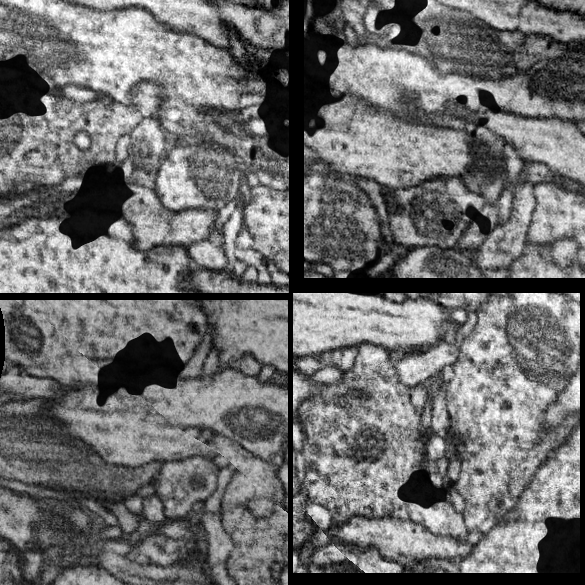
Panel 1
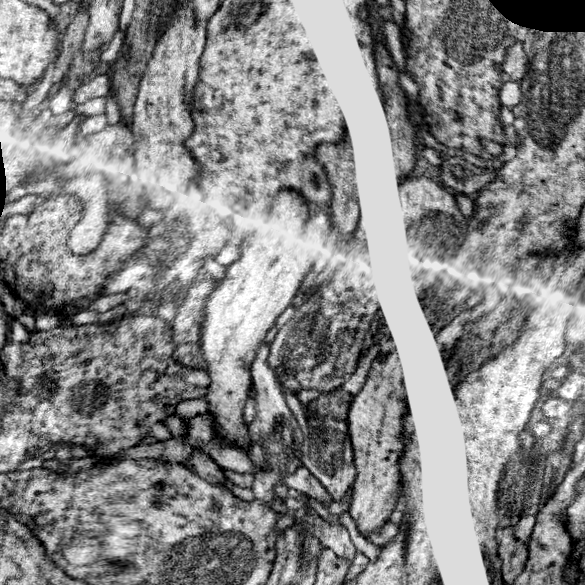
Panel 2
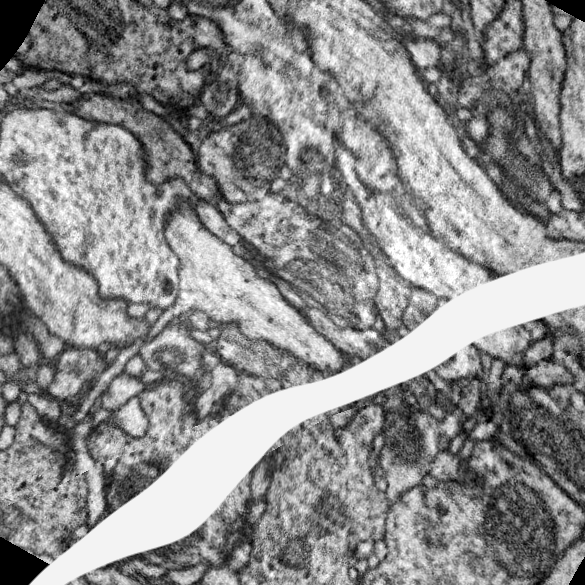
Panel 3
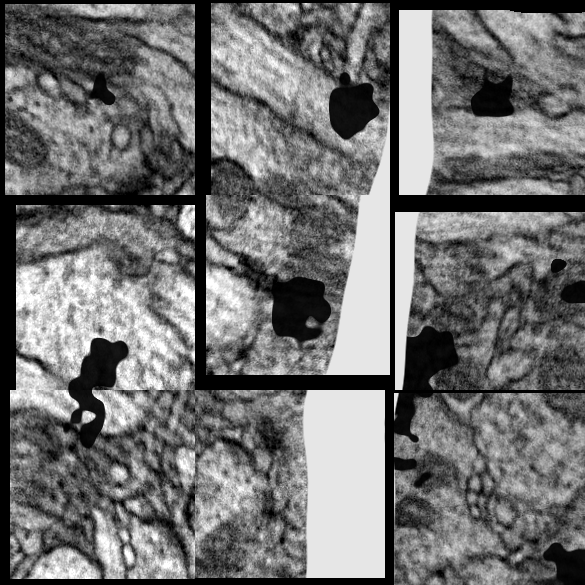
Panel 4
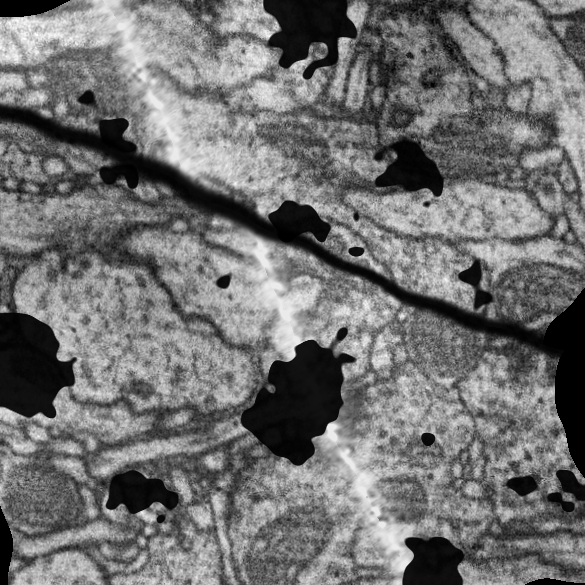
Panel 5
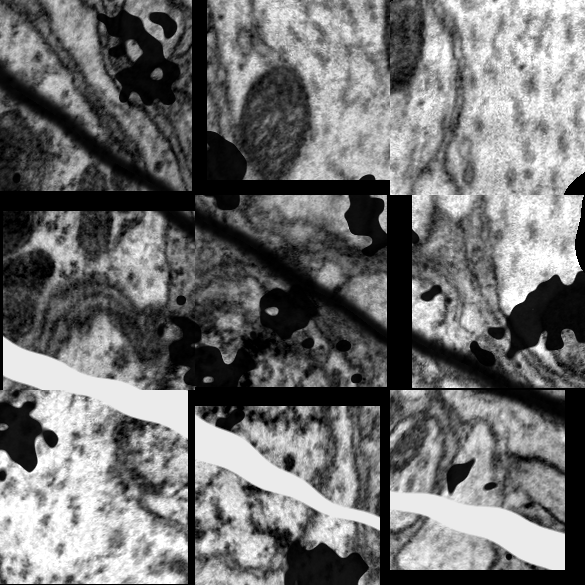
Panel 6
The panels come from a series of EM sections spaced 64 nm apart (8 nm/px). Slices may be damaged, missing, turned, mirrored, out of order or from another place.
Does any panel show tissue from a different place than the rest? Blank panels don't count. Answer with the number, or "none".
6

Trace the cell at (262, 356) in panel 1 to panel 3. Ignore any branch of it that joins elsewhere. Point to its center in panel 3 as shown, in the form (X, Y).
(217, 282)

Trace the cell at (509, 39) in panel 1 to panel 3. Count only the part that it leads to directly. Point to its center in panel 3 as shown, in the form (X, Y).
(553, 203)

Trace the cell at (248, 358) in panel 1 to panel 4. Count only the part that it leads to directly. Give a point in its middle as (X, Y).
(213, 357)

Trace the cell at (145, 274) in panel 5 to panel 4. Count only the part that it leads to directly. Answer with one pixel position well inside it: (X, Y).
(92, 327)

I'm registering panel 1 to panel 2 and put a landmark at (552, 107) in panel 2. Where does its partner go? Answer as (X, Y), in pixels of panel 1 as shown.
(45, 41)

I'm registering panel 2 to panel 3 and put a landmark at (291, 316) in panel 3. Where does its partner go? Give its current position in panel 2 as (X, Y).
(256, 323)

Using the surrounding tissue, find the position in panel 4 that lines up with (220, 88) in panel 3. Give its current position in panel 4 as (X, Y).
(161, 148)

